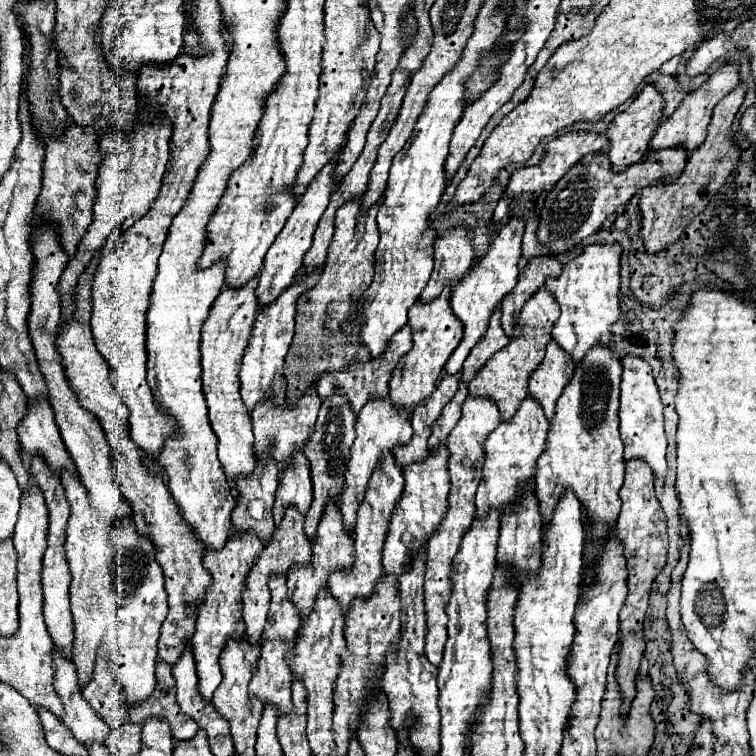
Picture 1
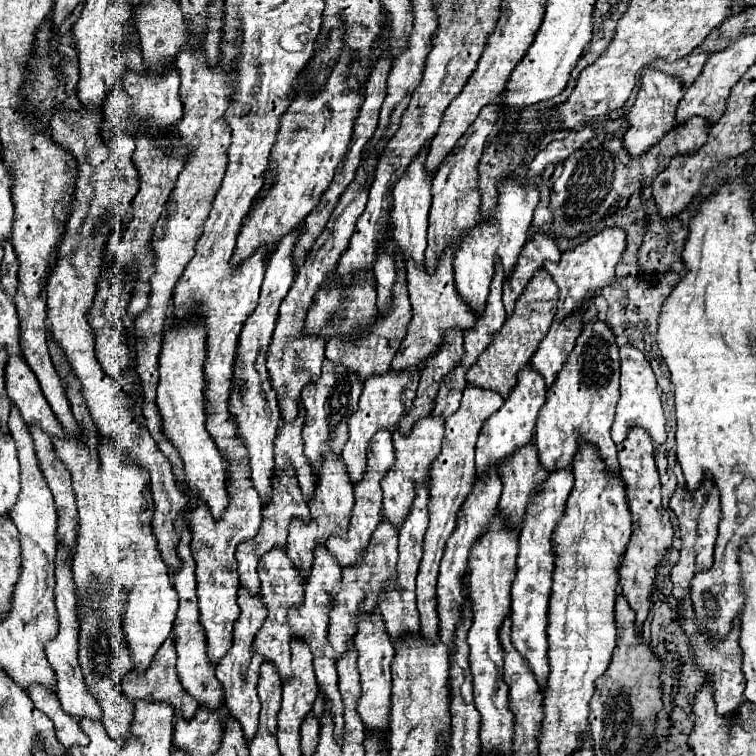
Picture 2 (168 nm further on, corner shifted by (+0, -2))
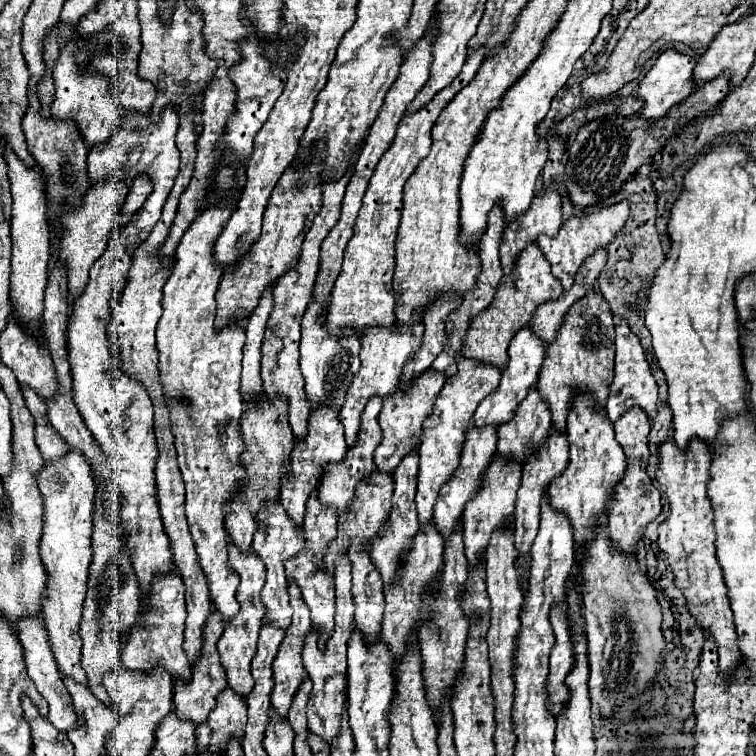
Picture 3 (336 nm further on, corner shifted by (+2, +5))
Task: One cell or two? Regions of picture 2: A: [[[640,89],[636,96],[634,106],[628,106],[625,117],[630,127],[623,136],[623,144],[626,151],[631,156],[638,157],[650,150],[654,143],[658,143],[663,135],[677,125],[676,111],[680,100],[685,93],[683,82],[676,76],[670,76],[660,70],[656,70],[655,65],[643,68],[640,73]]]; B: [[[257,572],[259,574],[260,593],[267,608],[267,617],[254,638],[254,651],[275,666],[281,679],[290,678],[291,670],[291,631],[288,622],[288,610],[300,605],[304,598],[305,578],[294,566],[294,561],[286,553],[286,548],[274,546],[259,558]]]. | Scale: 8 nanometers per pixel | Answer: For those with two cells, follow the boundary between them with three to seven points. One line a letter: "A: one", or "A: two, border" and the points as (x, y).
A: one
B: one

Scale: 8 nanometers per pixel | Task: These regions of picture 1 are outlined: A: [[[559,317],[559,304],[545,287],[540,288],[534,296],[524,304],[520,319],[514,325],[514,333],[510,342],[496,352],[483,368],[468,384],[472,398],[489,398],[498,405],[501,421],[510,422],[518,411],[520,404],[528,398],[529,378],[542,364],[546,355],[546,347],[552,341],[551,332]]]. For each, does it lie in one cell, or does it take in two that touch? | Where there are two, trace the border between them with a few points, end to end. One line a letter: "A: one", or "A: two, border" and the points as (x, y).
A: one

